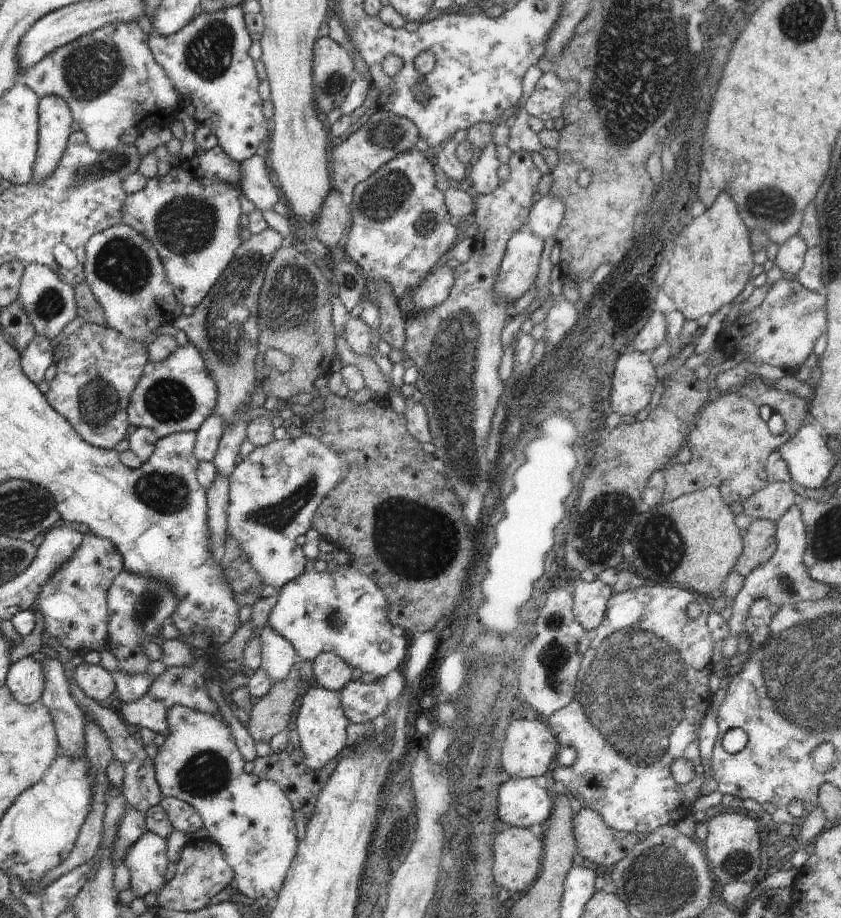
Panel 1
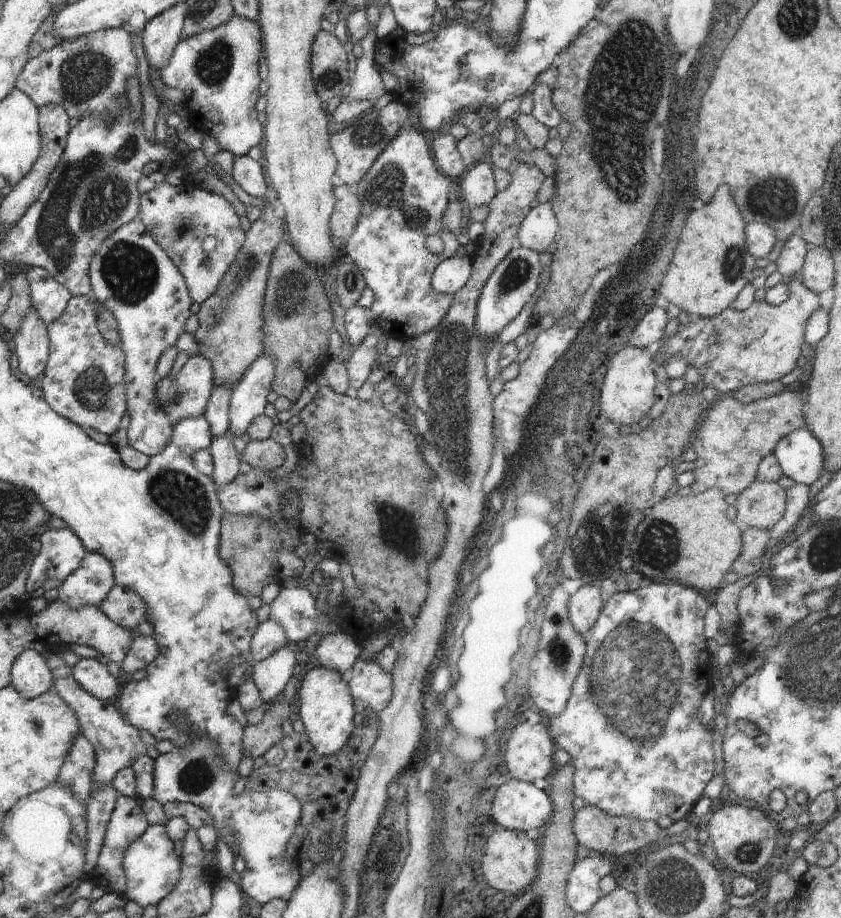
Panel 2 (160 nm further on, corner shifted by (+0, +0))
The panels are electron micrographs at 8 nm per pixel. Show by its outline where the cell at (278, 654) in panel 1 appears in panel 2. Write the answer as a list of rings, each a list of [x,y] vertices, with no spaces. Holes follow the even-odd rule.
[[[288,646],[255,664],[250,680],[259,690],[264,707],[268,707],[276,698],[282,696],[289,681],[299,674],[299,664],[299,655]]]

